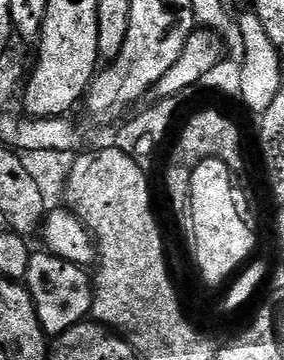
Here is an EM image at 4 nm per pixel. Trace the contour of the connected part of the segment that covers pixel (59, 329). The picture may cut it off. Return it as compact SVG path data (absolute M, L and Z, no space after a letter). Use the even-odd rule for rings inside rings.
M46 252L32 253L25 289L31 295L31 303L35 305L39 327L51 340L69 332L74 326L86 323L91 314L91 305L95 303L92 275L84 267Z

